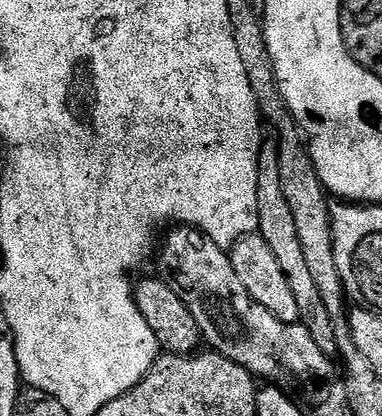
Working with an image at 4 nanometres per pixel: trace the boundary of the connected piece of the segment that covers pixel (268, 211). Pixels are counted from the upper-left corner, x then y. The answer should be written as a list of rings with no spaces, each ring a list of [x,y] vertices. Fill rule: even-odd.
[[[263,146],[259,150],[259,165],[257,166],[257,218],[260,236],[265,238],[266,245],[277,258],[277,266],[293,292],[293,299],[297,302],[299,323],[304,324],[313,342],[322,352],[331,354],[336,351],[335,325],[331,315],[325,310],[321,298],[321,290],[313,282],[309,266],[305,262],[305,253],[301,251],[301,242],[297,238],[297,226],[293,223],[293,214],[289,211],[289,202],[285,202],[285,194],[281,190],[281,174],[277,170],[277,150],[274,146]]]

